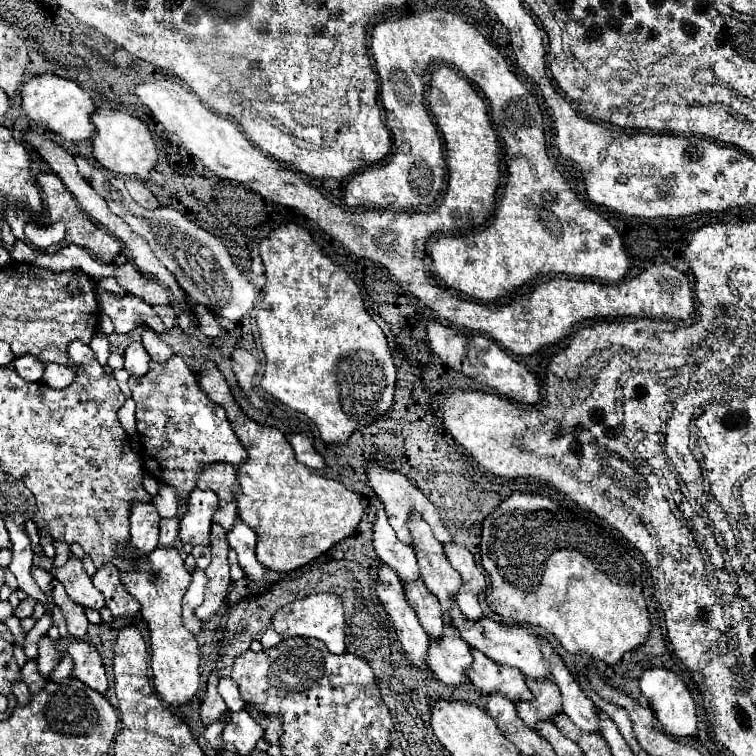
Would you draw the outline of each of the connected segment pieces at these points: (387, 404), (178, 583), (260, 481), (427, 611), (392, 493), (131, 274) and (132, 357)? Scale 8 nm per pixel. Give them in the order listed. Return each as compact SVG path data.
M288 223L274 229L272 235L260 243L260 257L266 269L264 299L256 315L266 355L266 371L260 385L290 409L310 417L318 425L324 443L344 443L354 431L368 427L392 407L396 367L386 335L364 309L360 289L350 275L320 249L312 235L300 225Z
M156 547L148 555L148 565L140 565L140 569L132 573L122 573L122 581L128 593L138 599L142 617L148 623L152 649L150 665L156 691L162 701L172 707L188 705L200 689L200 647L194 633L182 625L182 597L192 583L192 573L174 547Z
M206 363L198 375L198 383L214 403L226 409L236 437L248 451L248 461L238 467L240 493L236 495L236 501L240 519L258 535L256 557L264 567L276 573L300 569L356 531L364 515L362 499L356 493L346 489L342 483L320 477L306 465L298 463L294 449L282 431L258 425L246 417L216 365Z
M420 581L420 585L404 585L404 589L406 589L406 597L408 597L410 605L416 609L420 625L424 627L424 631L428 633L430 639L438 641L444 631L440 603L436 601L436 597L432 597L432 593L428 593L428 589L422 581Z
M368 463L368 481L370 481L372 489L376 491L376 495L382 499L384 509L386 509L386 515L388 515L388 521L390 521L392 529L396 531L396 535L398 535L398 539L400 539L402 543L412 545L412 535L410 535L410 531L408 531L408 527L406 527L408 517L412 515L412 511L418 511L418 513L424 517L424 521L434 529L436 537L438 537L442 543L452 543L452 535L450 535L448 527L444 525L444 521L442 521L438 509L434 507L434 503L432 503L416 485L412 485L406 475L396 473L396 471L388 471L386 467L380 467L380 465L376 465L376 463Z
M120 263L116 265L116 279L118 285L132 293L142 297L146 303L150 305L158 305L158 303L170 303L170 293L166 287L162 287L158 281L142 275L132 263Z
M132 341L132 343L126 347L126 351L124 351L124 359L126 359L124 369L126 369L130 375L144 375L144 373L148 373L150 355L146 353L142 341Z

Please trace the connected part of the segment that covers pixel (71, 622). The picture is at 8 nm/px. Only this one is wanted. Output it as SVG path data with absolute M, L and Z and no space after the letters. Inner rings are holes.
M58 579L52 581L52 591L54 591L54 601L56 605L60 607L60 611L64 613L66 617L66 625L68 625L68 633L76 639L84 637L86 635L86 629L88 629L88 619L84 615L84 609L80 605L76 605L74 601L70 601L70 597L66 595L64 587L60 585Z

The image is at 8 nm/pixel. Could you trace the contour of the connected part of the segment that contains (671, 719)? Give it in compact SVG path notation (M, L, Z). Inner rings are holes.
M650 669L644 671L644 675L640 677L640 689L644 693L644 697L650 701L650 707L656 715L656 719L660 721L660 725L664 727L664 731L674 737L674 739L682 739L682 737L692 737L696 733L696 707L692 701L692 695L688 691L688 687L684 685L684 681L668 671L668 669Z

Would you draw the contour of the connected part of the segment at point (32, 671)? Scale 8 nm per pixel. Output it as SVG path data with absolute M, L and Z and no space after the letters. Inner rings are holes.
M28 661L24 667L22 667L22 681L28 685L28 689L32 693L38 693L44 689L44 685L48 683L46 677L42 677L36 669L36 661Z

